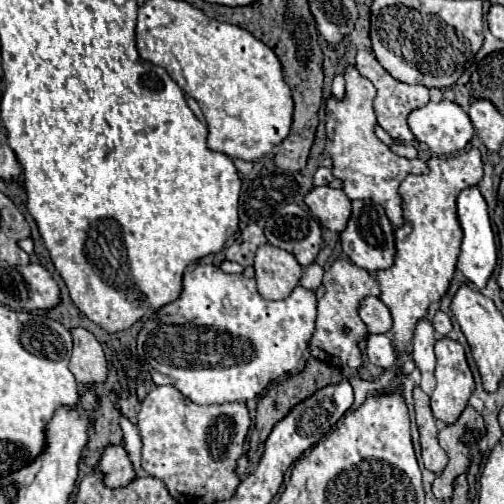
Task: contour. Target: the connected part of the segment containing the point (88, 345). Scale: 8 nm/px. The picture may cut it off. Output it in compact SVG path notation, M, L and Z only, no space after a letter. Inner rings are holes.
M83 327L71 329L73 355L69 369L77 383L103 383L107 379L107 361L103 349L93 333Z

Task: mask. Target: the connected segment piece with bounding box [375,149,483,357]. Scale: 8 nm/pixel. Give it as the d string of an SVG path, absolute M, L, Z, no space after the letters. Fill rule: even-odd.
M465 149L457 155L449 155L443 159L435 155L427 161L427 165L429 165L427 175L407 175L399 187L399 193L403 199L405 223L401 227L395 227L395 263L389 269L375 271L375 279L377 279L379 289L381 289L379 299L387 305L387 309L391 311L391 317L393 317L393 325L391 325L393 339L391 341L393 341L397 357L411 351L411 339L413 339L415 325L419 323L419 319L427 317L431 303L441 301L441 297L449 289L451 277L455 273L459 247L461 247L461 227L459 227L457 213L455 213L457 211L455 199L463 189L477 185L483 177L483 161L481 161L479 149Z

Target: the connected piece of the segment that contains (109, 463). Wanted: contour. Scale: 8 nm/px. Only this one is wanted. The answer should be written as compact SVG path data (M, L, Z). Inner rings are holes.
M109 445L103 451L97 471L101 473L105 487L111 487L111 489L125 487L127 483L131 483L135 479L133 465L121 445Z

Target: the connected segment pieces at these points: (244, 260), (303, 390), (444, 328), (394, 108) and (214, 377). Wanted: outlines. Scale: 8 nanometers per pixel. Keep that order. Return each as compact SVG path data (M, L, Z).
M251 223L247 225L241 235L227 247L225 251L225 257L227 261L235 261L243 267L251 267L253 265L253 257L255 257L255 251L257 247L261 247L263 243L267 243L265 235L263 235L263 229L257 225L257 223Z
M309 357L307 363L305 363L305 369L303 369L301 373L289 375L285 381L281 381L281 383L275 385L273 389L267 389L267 391L261 395L259 403L257 403L255 429L253 429L251 439L249 439L249 441L251 441L251 449L249 449L249 459L251 459L251 463L257 463L257 461L261 459L265 441L267 441L267 437L269 437L273 425L275 425L279 419L283 419L283 417L291 411L293 405L297 405L299 401L307 399L307 397L313 395L317 389L321 389L321 387L325 387L325 385L331 385L331 383L339 383L341 379L343 379L343 373L341 373L339 367L333 367L333 365L323 363L323 361L315 359L315 357Z
M437 311L431 323L433 323L435 331L437 331L441 337L445 337L445 335L451 331L451 319L449 319L449 315L443 313L443 311Z
M357 51L357 69L361 75L365 75L369 81L373 81L375 89L377 89L377 97L375 97L375 113L377 113L377 123L399 143L411 143L415 137L407 125L407 115L425 105L429 101L429 89L423 87L423 85L407 85L403 81L397 81L393 79L383 67L381 63L375 59L375 55L371 51Z
M197 265L185 271L181 297L147 319L139 337L155 385L171 385L199 405L247 401L263 393L277 377L297 369L297 363L309 347L309 339L315 331L315 317L317 299L309 289L295 287L287 299L267 301L259 295L255 279L247 279L245 275L227 275L215 265Z

